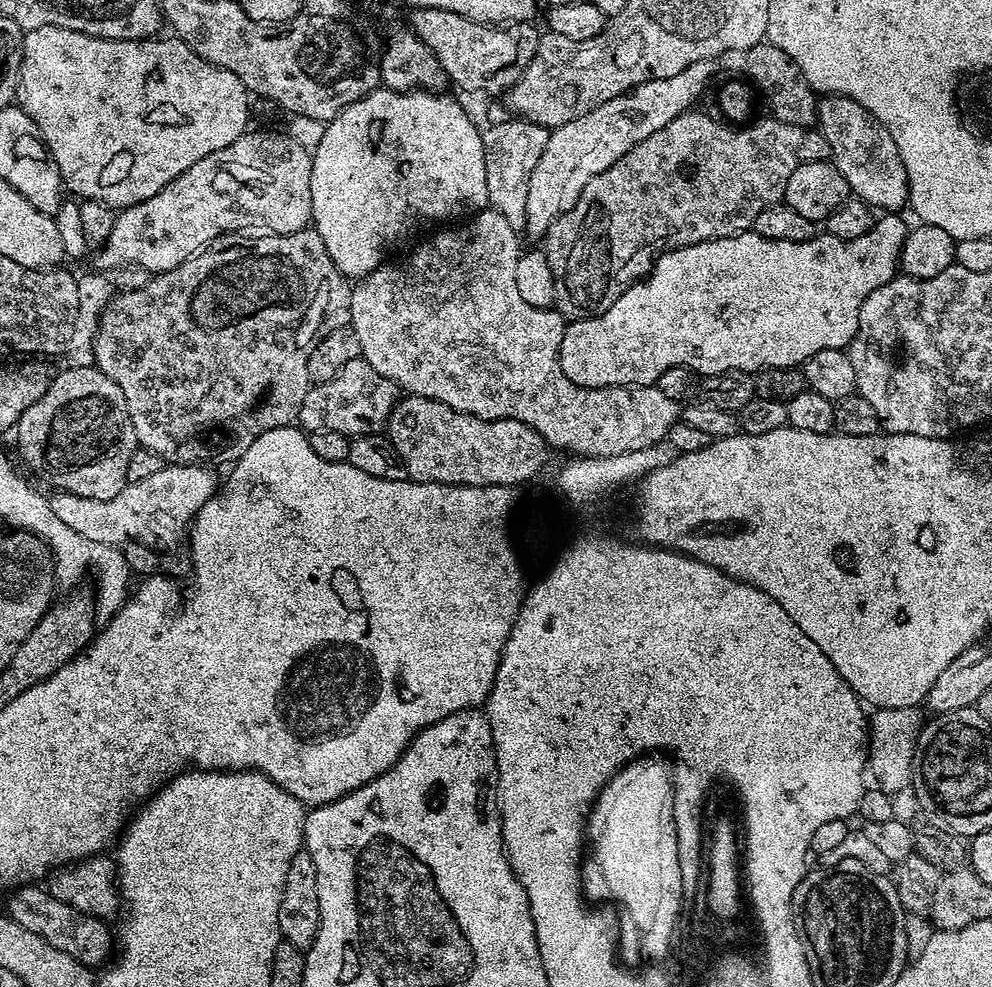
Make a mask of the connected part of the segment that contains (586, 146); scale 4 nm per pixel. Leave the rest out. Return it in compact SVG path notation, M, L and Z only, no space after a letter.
M702 59L698 62L690 62L690 66L686 66L686 70L678 70L678 74L670 74L670 78L644 80L639 86L631 88L629 92L623 92L618 98L610 98L610 102L602 102L602 106L594 106L594 110L582 114L582 118L574 118L574 122L566 122L562 126L551 129L546 148L528 178L523 231L537 236L537 238L547 236L552 223L559 216L570 211L574 202L578 202L578 198L582 194L582 190L586 190L586 182L590 182L590 178L602 174L602 170L610 170L610 166L614 166L614 162L618 162L618 158L626 155L631 148L638 146L638 142L650 138L650 134L662 130L662 126L666 126L666 122L674 122L674 118L678 118L695 105L692 103L699 96L703 97L707 93L717 75L717 73L715 74L716 64L715 59Z

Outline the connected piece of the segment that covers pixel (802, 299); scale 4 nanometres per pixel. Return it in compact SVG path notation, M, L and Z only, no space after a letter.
M884 214L884 216L873 223L872 228L862 238L853 240L843 240L834 238L827 234L817 234L810 240L802 242L790 242L789 240L768 240L764 236L759 236L757 232L751 230L740 232L736 236L727 236L717 240L707 240L694 246L676 248L673 252L666 252L656 259L652 265L651 272L640 281L639 284L632 285L610 306L610 310L601 312L594 316L576 318L565 327L562 346L560 347L560 365L574 382L583 388L606 388L609 386L635 386L637 384L655 385L658 377L666 370L674 366L686 365L692 368L701 377L717 376L719 372L750 372L757 373L762 368L795 368L802 366L818 350L827 348L847 349L848 345L856 336L858 330L858 318L862 310L862 302L878 290L886 282L890 282L897 275L900 265L900 252L903 243L909 234L909 225L904 225L904 220L900 214Z

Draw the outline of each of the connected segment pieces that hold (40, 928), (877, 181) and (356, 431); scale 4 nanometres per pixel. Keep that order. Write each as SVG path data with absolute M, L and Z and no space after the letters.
M20 886L8 900L7 915L11 916L18 926L26 926L26 930L38 934L38 938L46 938L50 946L70 954L70 958L78 958L89 966L103 965L108 955L114 952L114 932L107 928L105 921L98 916L91 916L48 893L44 886Z
M821 95L816 105L816 124L818 130L826 134L832 151L831 163L835 164L842 178L846 178L853 197L865 200L876 210L900 210L908 204L908 171L890 130L877 124L876 119L861 104L854 102L852 96Z
M362 358L354 362L346 362L334 378L321 384L312 384L306 398L302 402L302 410L298 424L305 433L318 430L334 430L349 438L383 433L388 415L398 399L398 389L394 381L378 374L374 366L370 366Z

